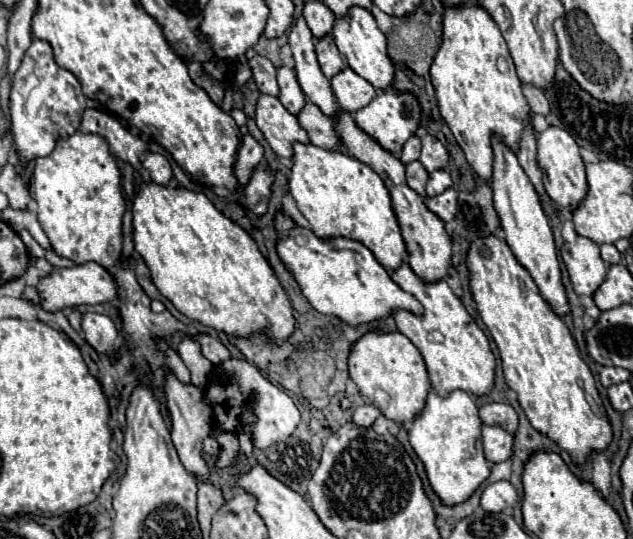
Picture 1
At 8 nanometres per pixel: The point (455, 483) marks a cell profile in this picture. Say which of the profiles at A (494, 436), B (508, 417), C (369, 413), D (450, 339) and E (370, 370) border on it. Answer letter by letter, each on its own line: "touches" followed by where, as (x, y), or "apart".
A: touches (482, 446)
B: touches (479, 415)
C: apart
D: touches (453, 391)
E: touches (423, 408)

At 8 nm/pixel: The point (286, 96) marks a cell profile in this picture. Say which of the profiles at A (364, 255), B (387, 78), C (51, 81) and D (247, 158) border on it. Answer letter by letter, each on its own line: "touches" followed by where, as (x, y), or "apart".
A: apart
B: apart
C: apart
D: apart

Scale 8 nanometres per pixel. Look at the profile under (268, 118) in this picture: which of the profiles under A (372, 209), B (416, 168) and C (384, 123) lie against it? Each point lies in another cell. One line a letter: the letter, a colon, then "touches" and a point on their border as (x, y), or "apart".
A: touches (293, 145)
B: apart
C: apart

